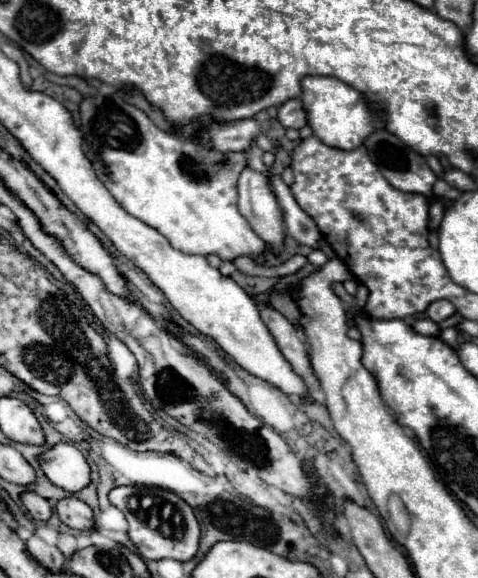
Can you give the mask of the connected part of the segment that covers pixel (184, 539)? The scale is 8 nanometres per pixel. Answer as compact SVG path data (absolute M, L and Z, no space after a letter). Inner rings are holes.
M114 487L110 503L118 507L128 523L128 535L144 559L176 559L190 561L200 545L200 525L192 507L176 493L158 487Z

